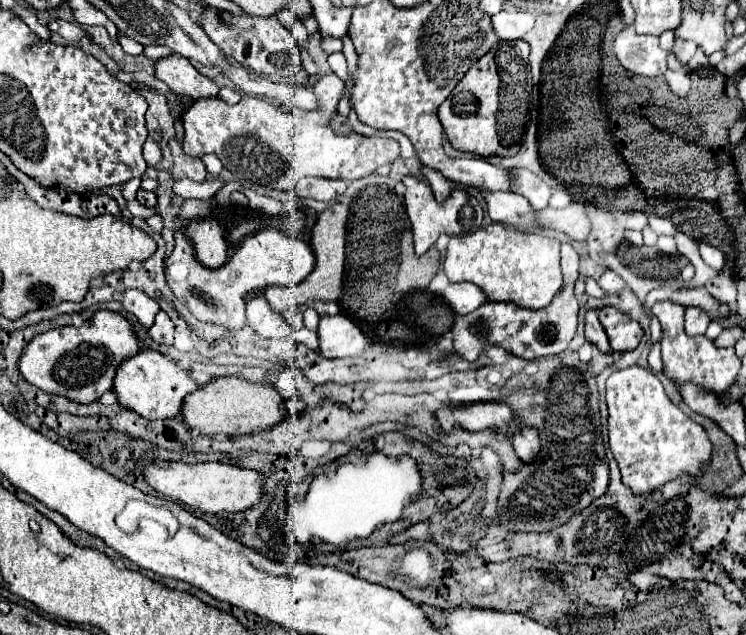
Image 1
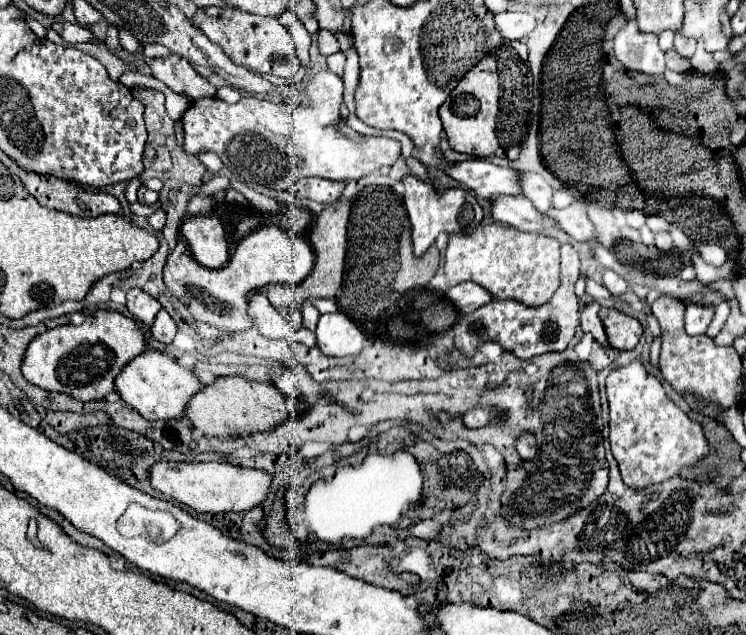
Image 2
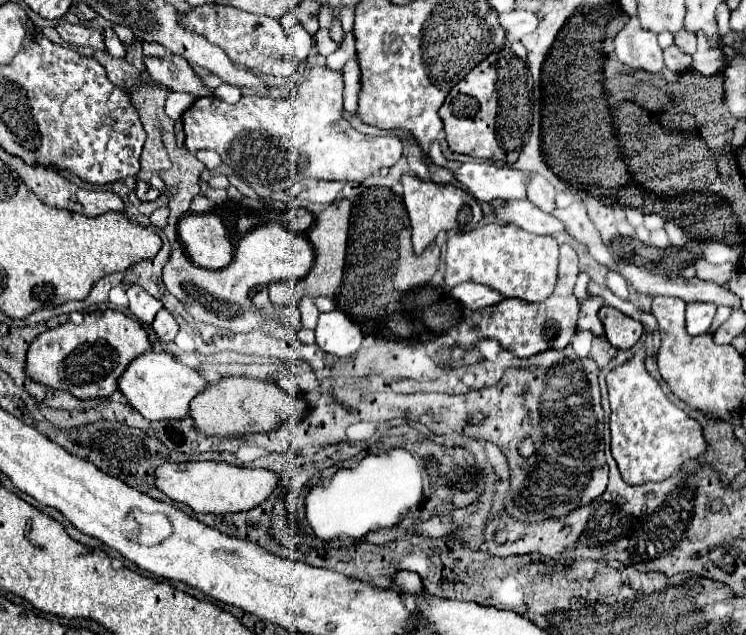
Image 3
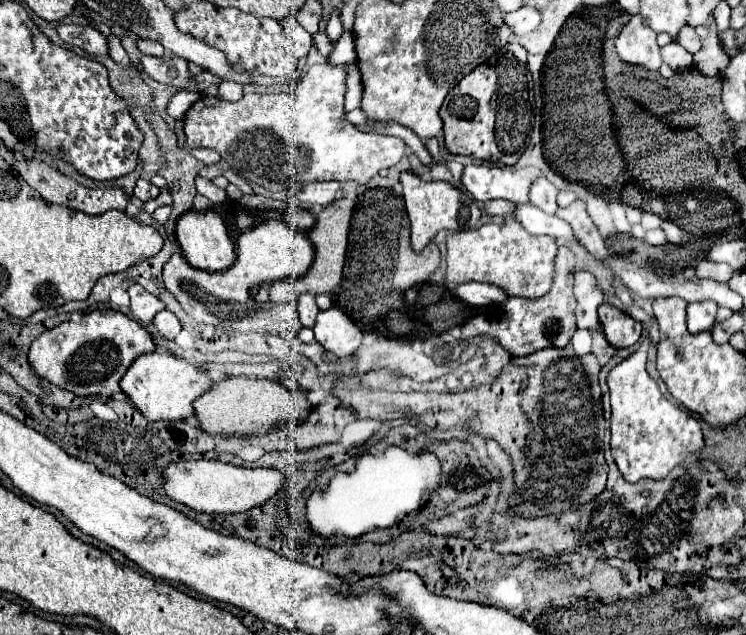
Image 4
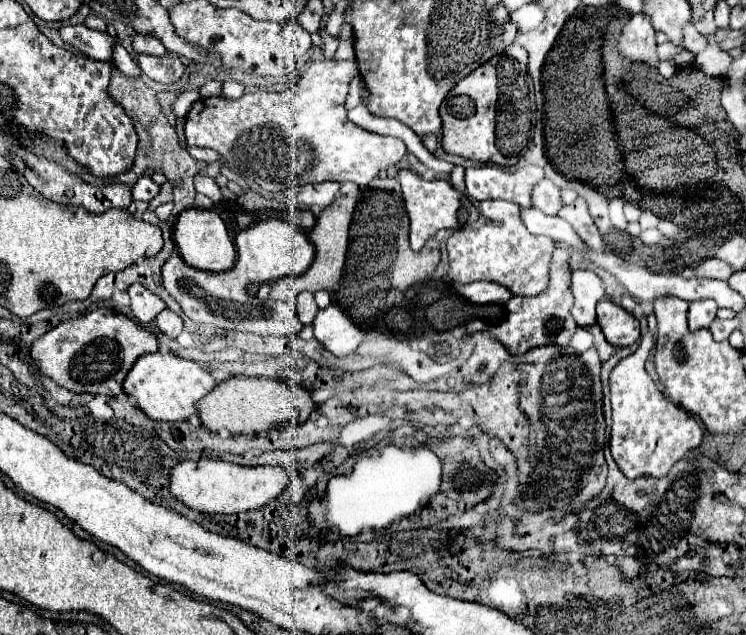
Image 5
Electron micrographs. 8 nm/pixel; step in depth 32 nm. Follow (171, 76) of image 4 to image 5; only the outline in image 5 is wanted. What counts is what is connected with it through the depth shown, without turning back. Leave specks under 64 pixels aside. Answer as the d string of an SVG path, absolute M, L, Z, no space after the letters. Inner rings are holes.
M140 54L138 56L138 66L142 70L142 74L146 74L148 78L162 82L162 84L176 84L182 80L184 76L184 62L176 56L148 56L148 54Z

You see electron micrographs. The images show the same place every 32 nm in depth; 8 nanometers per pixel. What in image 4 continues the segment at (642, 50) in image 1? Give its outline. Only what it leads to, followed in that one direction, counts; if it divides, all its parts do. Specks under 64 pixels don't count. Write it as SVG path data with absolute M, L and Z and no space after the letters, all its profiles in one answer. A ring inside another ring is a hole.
M636 14L622 28L616 38L616 52L620 60L634 66L644 66L648 70L658 70L662 66L660 46L656 44L656 32L648 28Z

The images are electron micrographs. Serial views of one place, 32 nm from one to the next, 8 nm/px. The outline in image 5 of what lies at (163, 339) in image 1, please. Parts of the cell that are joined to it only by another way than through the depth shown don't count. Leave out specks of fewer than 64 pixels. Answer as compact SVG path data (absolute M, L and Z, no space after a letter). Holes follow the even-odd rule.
M162 310L158 316L156 316L156 326L158 326L158 330L162 332L162 334L166 334L168 338L176 338L180 332L182 332L182 328L184 328L184 324L182 324L182 318L180 316L176 316L172 310Z

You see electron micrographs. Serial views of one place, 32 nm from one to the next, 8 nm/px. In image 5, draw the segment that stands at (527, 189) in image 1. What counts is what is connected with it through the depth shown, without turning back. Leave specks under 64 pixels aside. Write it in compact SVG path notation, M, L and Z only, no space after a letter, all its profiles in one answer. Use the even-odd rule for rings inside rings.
M544 178L532 188L532 204L540 208L544 214L558 214L558 210L562 208L560 190Z

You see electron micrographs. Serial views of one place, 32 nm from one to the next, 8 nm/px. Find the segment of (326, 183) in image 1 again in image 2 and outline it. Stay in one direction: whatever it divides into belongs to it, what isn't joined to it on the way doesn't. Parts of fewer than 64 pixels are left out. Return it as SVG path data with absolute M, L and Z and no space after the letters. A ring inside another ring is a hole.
M304 178L300 182L300 190L298 190L298 198L310 198L322 204L330 204L336 202L342 192L344 192L344 182L334 182L334 180L324 180L324 178Z

